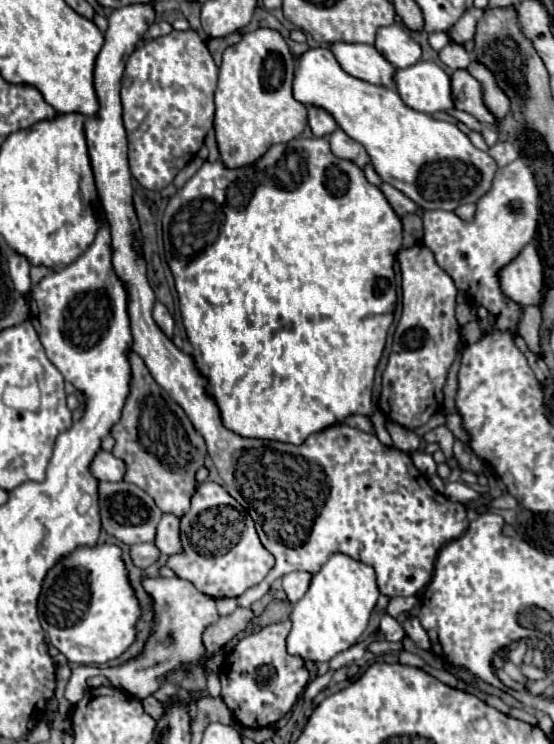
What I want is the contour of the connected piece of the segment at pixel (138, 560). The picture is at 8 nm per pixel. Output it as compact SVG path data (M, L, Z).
M135 544L135 546L131 546L131 558L141 568L149 568L151 564L155 564L159 560L159 556L161 556L161 552L155 544Z

